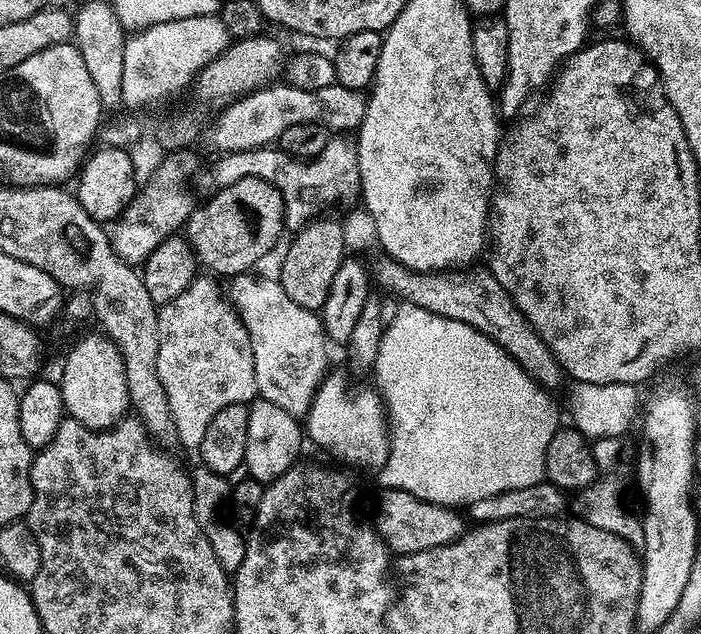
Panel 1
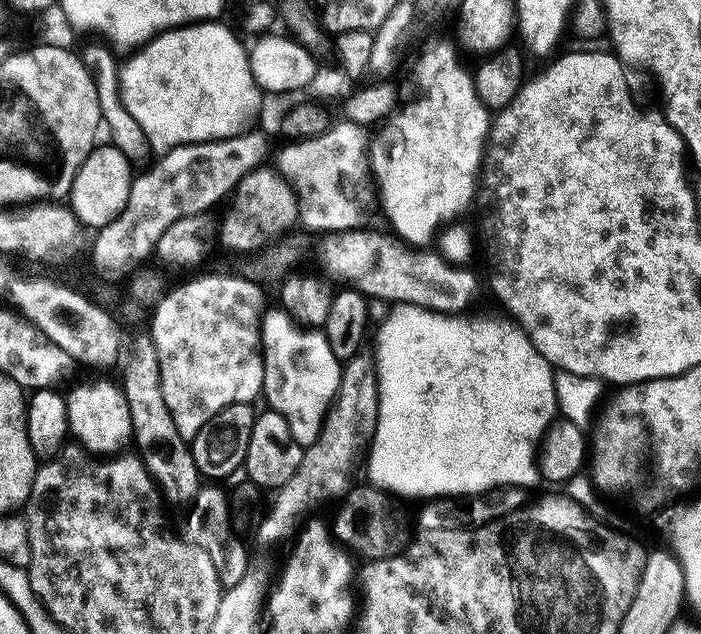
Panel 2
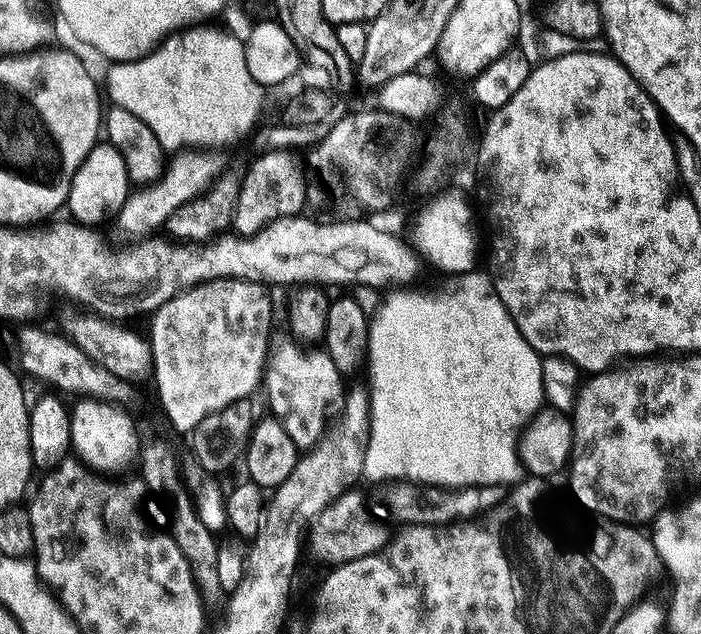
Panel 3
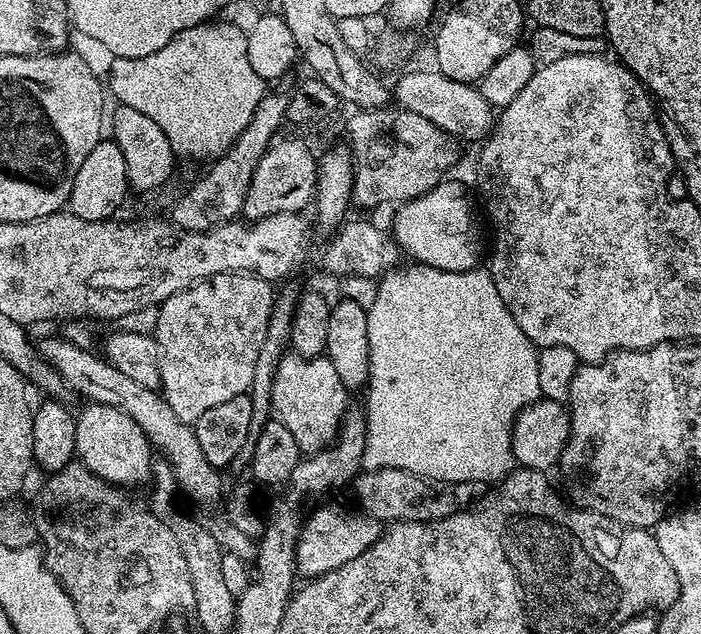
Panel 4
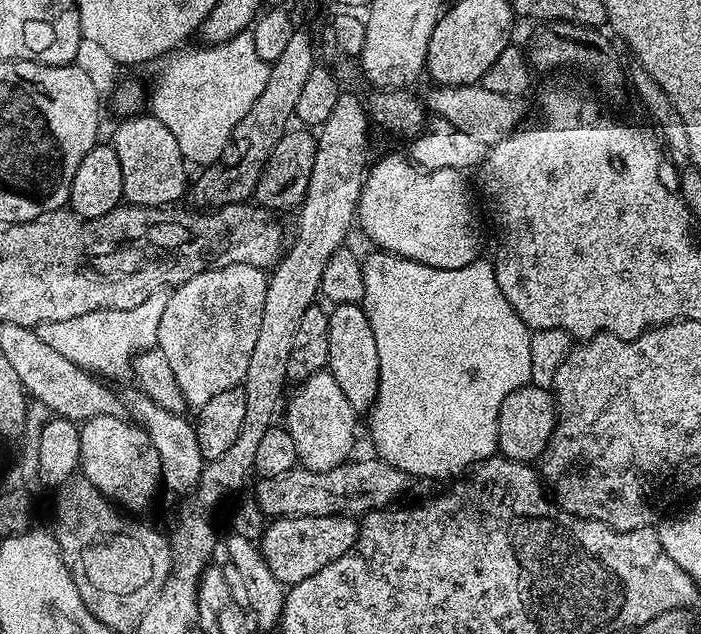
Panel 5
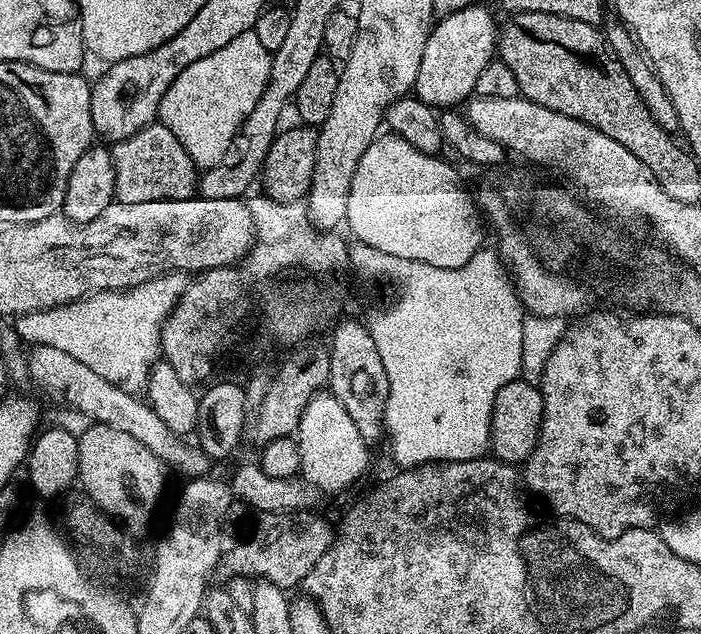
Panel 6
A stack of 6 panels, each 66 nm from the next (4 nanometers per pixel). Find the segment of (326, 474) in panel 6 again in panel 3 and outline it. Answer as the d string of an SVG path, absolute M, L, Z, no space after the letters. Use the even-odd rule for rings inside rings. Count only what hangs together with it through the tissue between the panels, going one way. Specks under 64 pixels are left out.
M300 342L291 343L280 344L277 348L275 345L269 355L262 377L262 392L268 395L271 415L279 420L286 434L294 438L297 449L307 450L324 436L324 430L330 423L328 411L332 407L335 409L341 399L342 373L334 366L327 351Z

